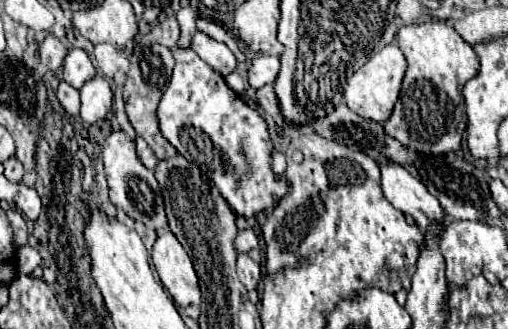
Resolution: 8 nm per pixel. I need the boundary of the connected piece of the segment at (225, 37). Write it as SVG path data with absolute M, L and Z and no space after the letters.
M199 18L199 20L197 20L197 28L199 28L199 32L207 34L209 38L213 38L213 40L217 40L217 42L227 44L227 46L231 48L231 52L233 52L239 60L245 60L245 56L243 56L243 54L241 54L241 50L237 48L237 40L235 40L235 38L233 38L233 34L231 34L231 32L227 32L221 24Z

